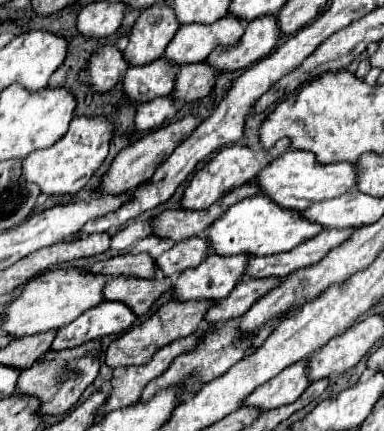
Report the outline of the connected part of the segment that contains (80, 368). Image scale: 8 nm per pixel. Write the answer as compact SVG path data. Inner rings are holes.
M89 341L81 347L61 349L61 351L47 351L35 365L21 371L19 377L19 393L35 395L41 399L39 413L41 415L61 415L69 411L81 397L81 393L93 383L99 375L99 357L101 357L101 341Z

